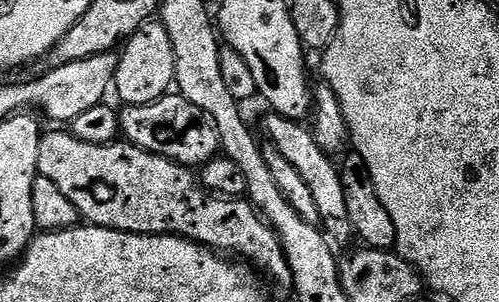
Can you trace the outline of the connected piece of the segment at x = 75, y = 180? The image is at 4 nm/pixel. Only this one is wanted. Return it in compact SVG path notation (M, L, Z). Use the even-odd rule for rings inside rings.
M65 131L65 133L46 132L42 136L39 143L37 172L40 176L51 179L51 183L55 183L55 187L59 187L59 191L63 191L65 198L75 207L78 218L84 219L90 225L124 233L187 237L199 245L204 245L206 249L212 249L222 255L236 255L250 266L256 267L262 274L270 273L277 281L292 282L293 276L281 241L273 232L273 228L263 220L261 214L249 204L248 200L210 195L201 188L201 182L192 168L176 165L174 161L168 161L165 157L148 153L128 143L111 145L83 143L78 137L73 136L72 132Z

